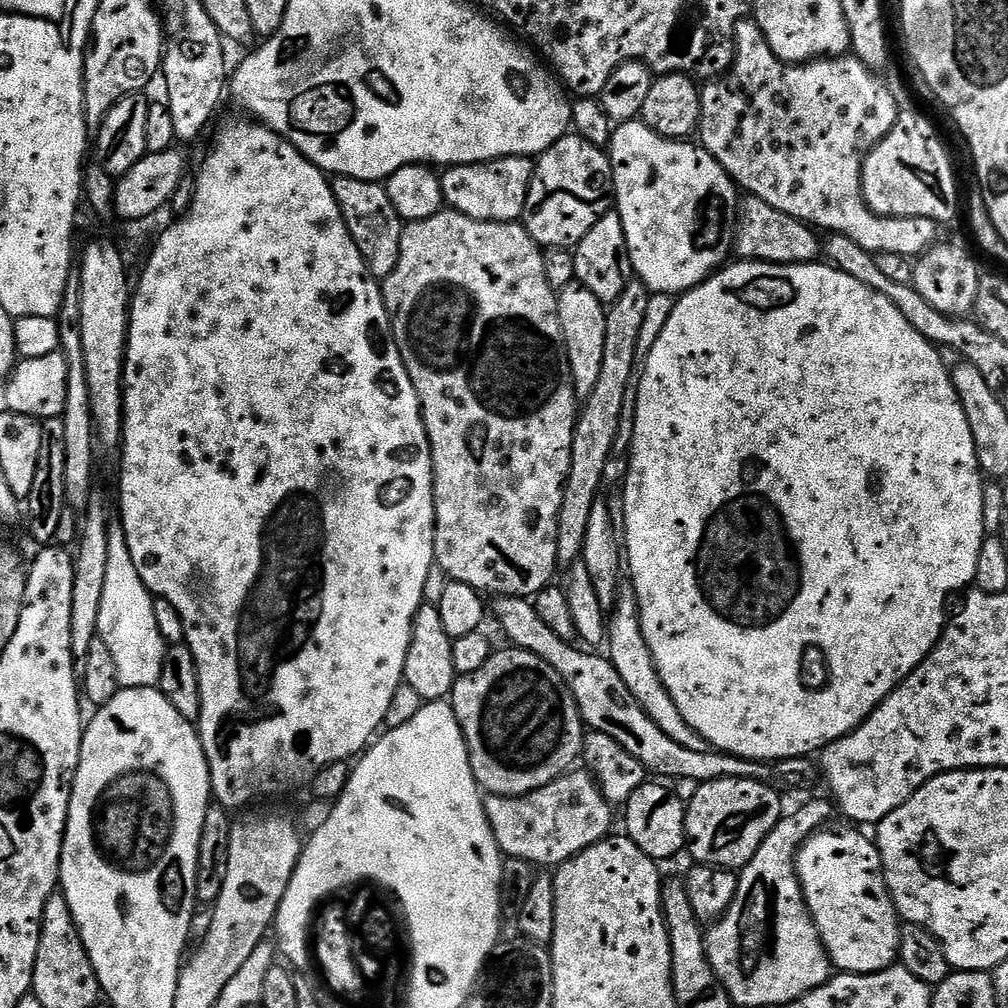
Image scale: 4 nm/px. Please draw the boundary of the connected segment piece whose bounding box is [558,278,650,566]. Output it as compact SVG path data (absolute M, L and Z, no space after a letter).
M629 279L628 285L618 294L616 300L611 301L607 309L606 318L606 351L602 353L602 370L598 373L598 383L594 390L583 401L576 417L576 433L572 443L570 454L570 474L564 487L562 498L562 510L558 514L558 561L561 565L571 566L577 563L580 551L586 538L586 525L590 519L590 506L601 495L600 486L605 483L603 471L606 462L611 458L612 447L615 444L615 436L618 434L619 419L622 418L622 402L625 401L626 386L630 381L630 374L638 368L635 362L635 347L638 346L638 338L645 321L645 311L650 293L648 287L641 280Z

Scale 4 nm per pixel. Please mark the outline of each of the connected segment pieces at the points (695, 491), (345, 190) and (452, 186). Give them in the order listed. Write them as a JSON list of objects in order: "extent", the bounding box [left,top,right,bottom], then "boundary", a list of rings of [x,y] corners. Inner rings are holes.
[{"extent":[622,259,986,762],"boundary":[[[741,259],[736,263],[740,264],[729,263],[721,267],[707,280],[703,280],[698,287],[691,288],[675,301],[673,312],[666,319],[661,334],[658,335],[654,346],[650,347],[649,354],[640,368],[641,380],[637,388],[632,445],[627,451],[628,472],[622,483],[624,489],[622,548],[626,553],[626,572],[638,598],[642,634],[646,638],[646,644],[650,646],[650,654],[654,658],[666,690],[670,698],[674,698],[674,704],[678,706],[678,712],[713,749],[744,757],[745,760],[777,762],[792,757],[811,757],[854,731],[874,709],[879,708],[889,692],[893,692],[897,684],[930,655],[932,647],[940,641],[940,635],[944,632],[946,623],[944,603],[947,602],[948,595],[959,588],[967,589],[976,579],[978,554],[982,550],[982,542],[986,535],[982,518],[985,481],[982,479],[980,463],[974,450],[974,434],[970,434],[970,422],[966,422],[966,410],[962,410],[962,402],[952,385],[949,369],[944,368],[942,364],[937,345],[922,338],[922,334],[918,334],[918,330],[914,330],[914,326],[910,326],[910,322],[902,318],[902,310],[898,310],[898,306],[894,306],[890,298],[858,282],[858,278],[850,278],[850,274],[827,262],[770,264],[766,260]],[[811,644],[817,644],[828,655],[828,668],[832,671],[832,681],[829,682],[828,688],[822,689],[821,692],[811,692],[800,677],[804,651]]]},{"extent":[332,176,406,281],"boundary":[[[341,176],[332,184],[332,193],[340,207],[348,233],[354,238],[358,250],[368,267],[368,273],[377,281],[387,280],[388,275],[398,266],[402,234],[406,224],[400,219],[394,202],[390,202],[388,189],[383,183],[374,180],[359,180],[353,176]]]},{"extent":[440,156,534,224],"boundary":[[[507,156],[477,164],[454,164],[443,169],[440,185],[445,205],[475,220],[510,224],[524,214],[526,198],[532,185],[534,164],[527,156]]]}]

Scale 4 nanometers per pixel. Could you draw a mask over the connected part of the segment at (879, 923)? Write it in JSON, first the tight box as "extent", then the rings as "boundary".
{"extent":[796,826,902,972],"boundary":[[[825,826],[812,833],[796,853],[796,876],[804,891],[804,901],[816,923],[828,957],[840,972],[877,972],[897,963],[900,954],[902,920],[884,881],[884,863],[875,839],[856,826]]]}

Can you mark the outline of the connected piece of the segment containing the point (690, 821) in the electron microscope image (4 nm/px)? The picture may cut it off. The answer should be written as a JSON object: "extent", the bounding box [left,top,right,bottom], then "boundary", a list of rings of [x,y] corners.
{"extent":[684,777,780,870],"boundary":[[[723,777],[721,780],[712,780],[701,783],[689,799],[684,813],[684,830],[686,833],[686,848],[692,851],[692,860],[702,864],[716,864],[720,868],[733,870],[743,869],[751,862],[758,846],[774,830],[780,821],[780,796],[771,788],[772,784],[763,780],[748,780],[746,777]]]}

